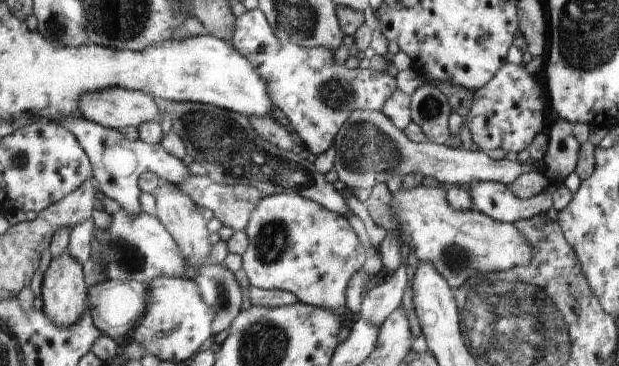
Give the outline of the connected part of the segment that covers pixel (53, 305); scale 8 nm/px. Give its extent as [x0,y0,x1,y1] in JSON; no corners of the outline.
[42,253,90,327]

